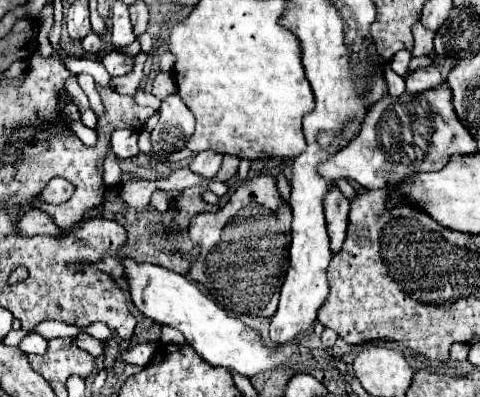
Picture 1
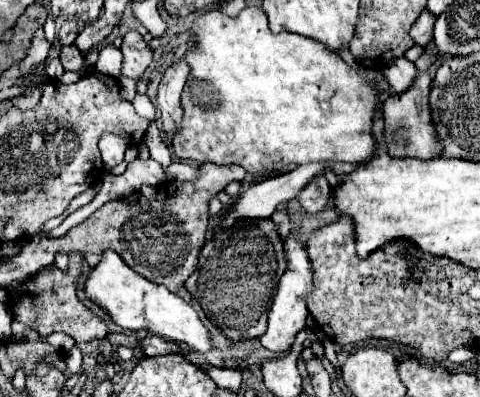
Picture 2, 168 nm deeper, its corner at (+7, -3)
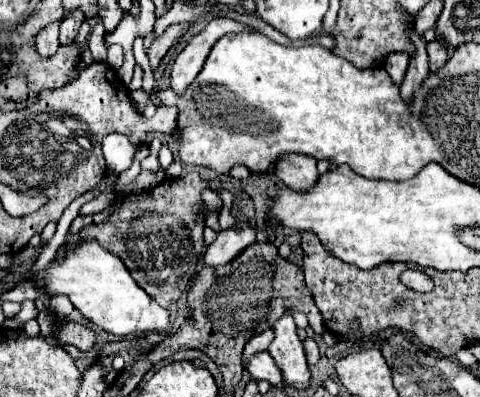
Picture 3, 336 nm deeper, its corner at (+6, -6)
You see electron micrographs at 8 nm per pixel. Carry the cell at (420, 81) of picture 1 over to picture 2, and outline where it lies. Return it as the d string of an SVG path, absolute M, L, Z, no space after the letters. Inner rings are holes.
M400 57L400 59L388 63L388 67L384 69L384 75L386 75L386 81L390 83L392 91L404 93L416 79L418 69L414 67L412 61L408 61L406 57Z

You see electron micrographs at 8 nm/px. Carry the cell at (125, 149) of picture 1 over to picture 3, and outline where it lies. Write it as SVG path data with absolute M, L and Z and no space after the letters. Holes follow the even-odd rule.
M107 134L101 146L103 146L103 156L107 160L107 168L111 172L119 174L131 166L135 146L123 134Z

